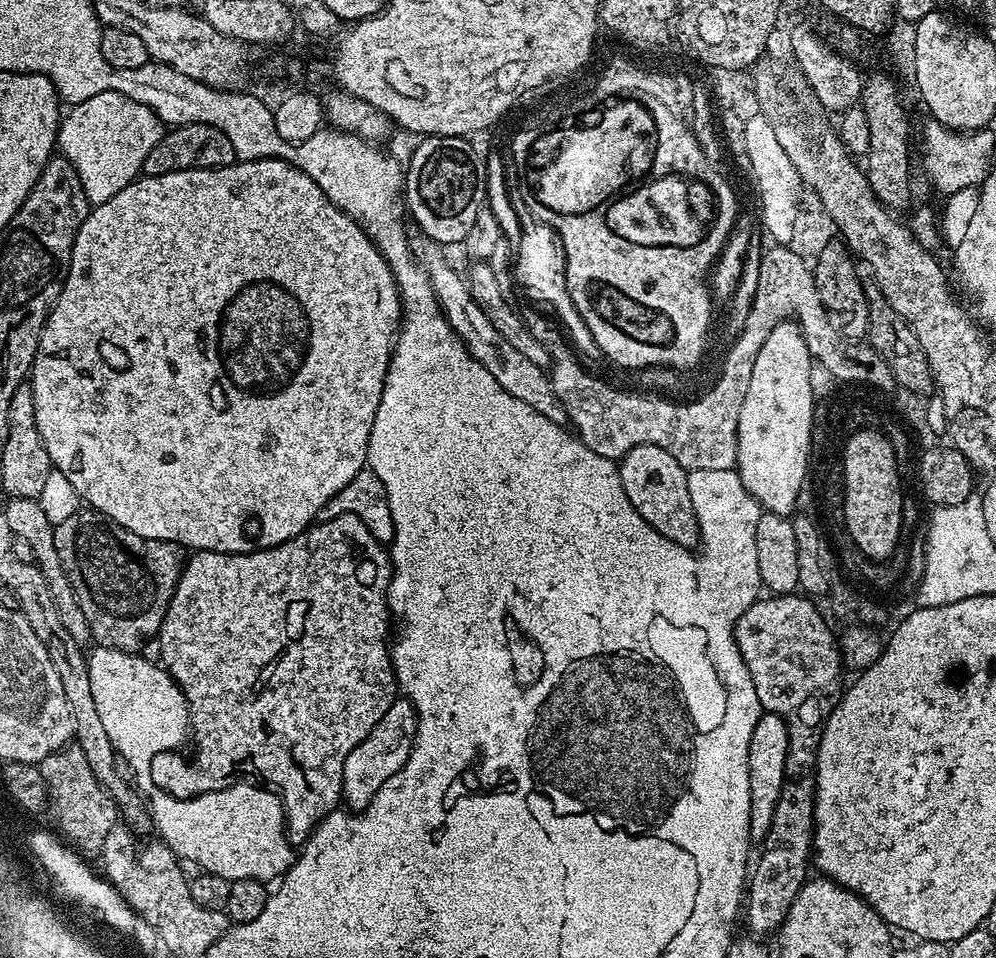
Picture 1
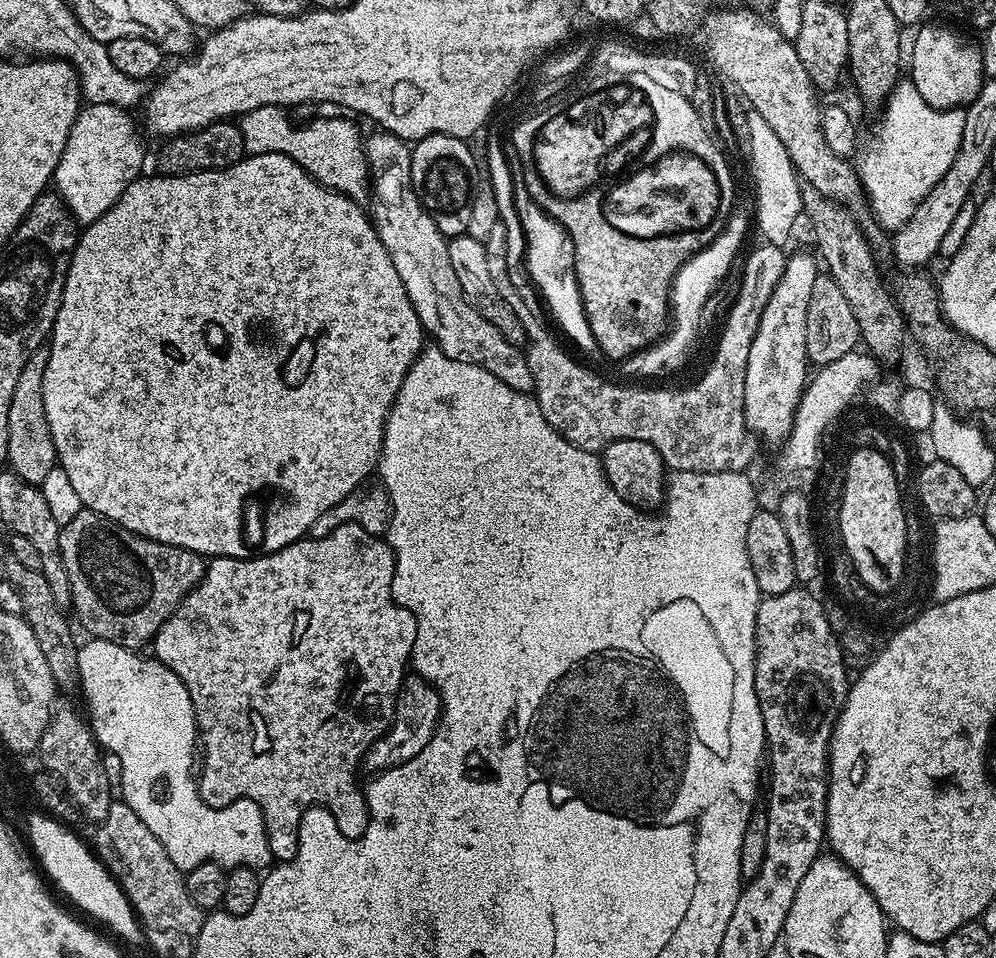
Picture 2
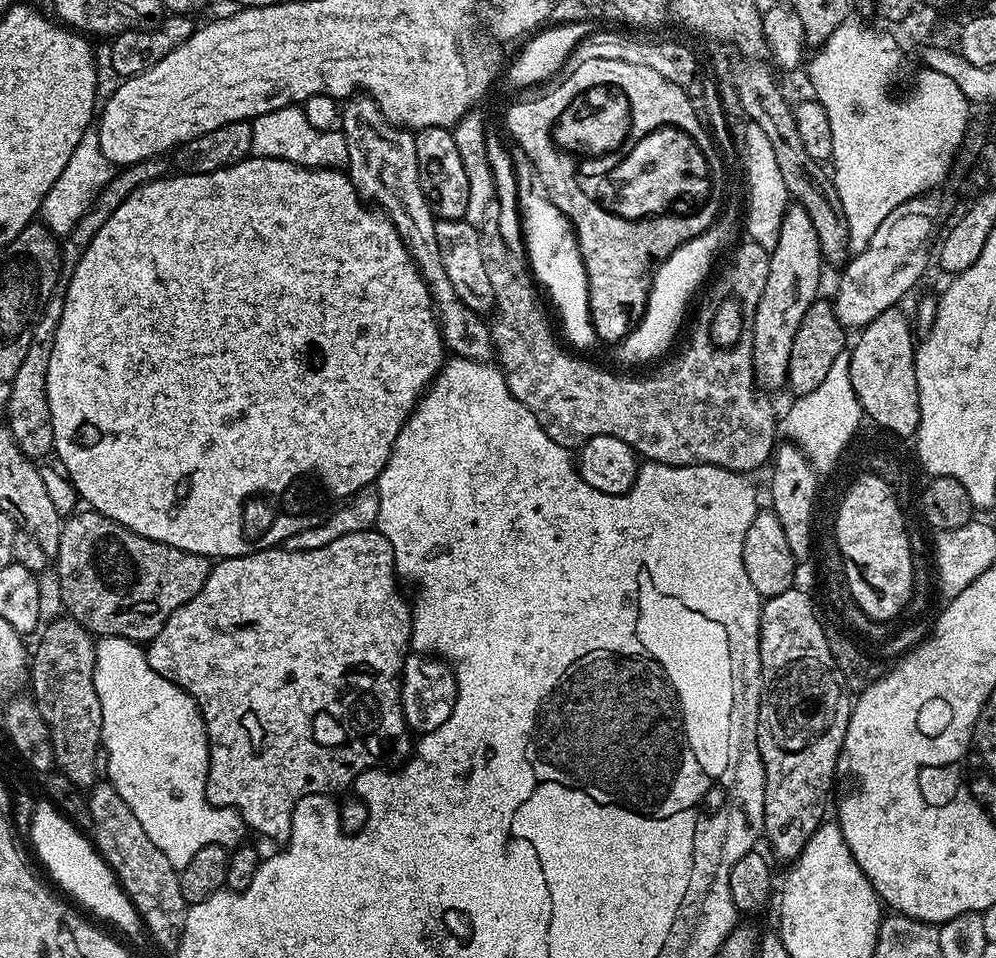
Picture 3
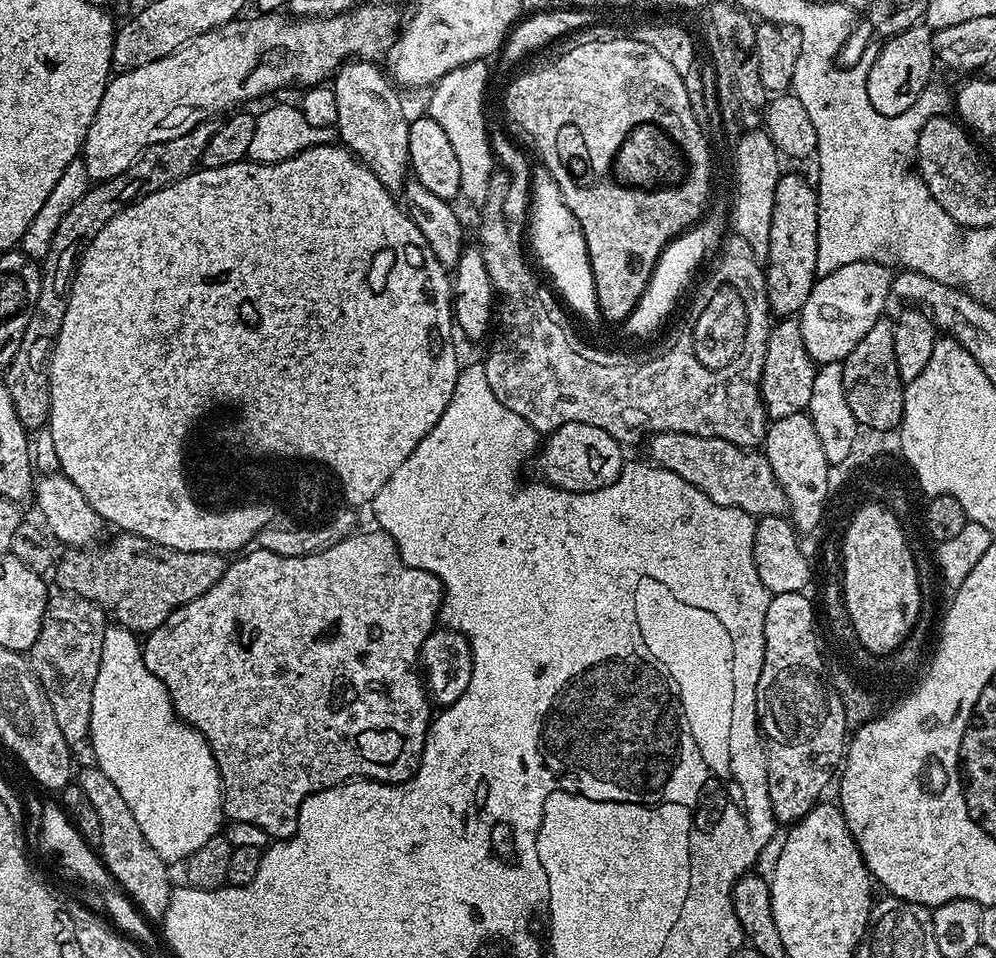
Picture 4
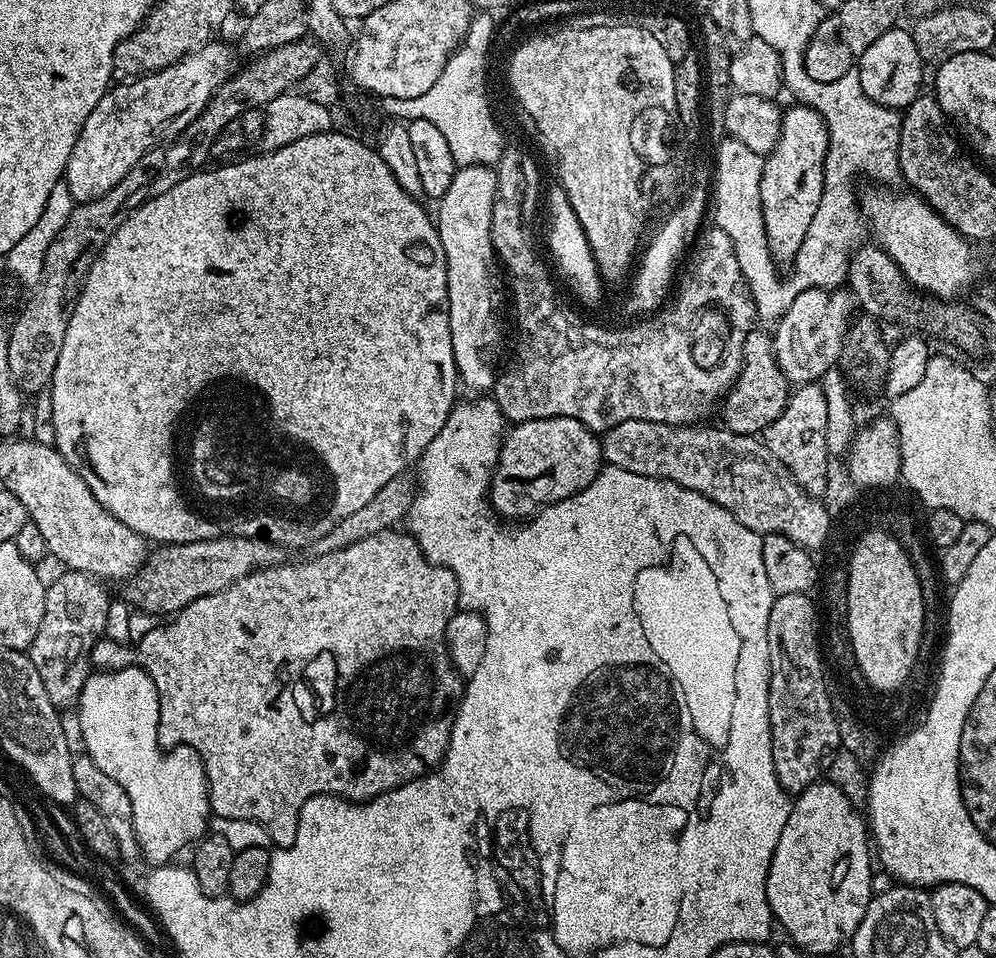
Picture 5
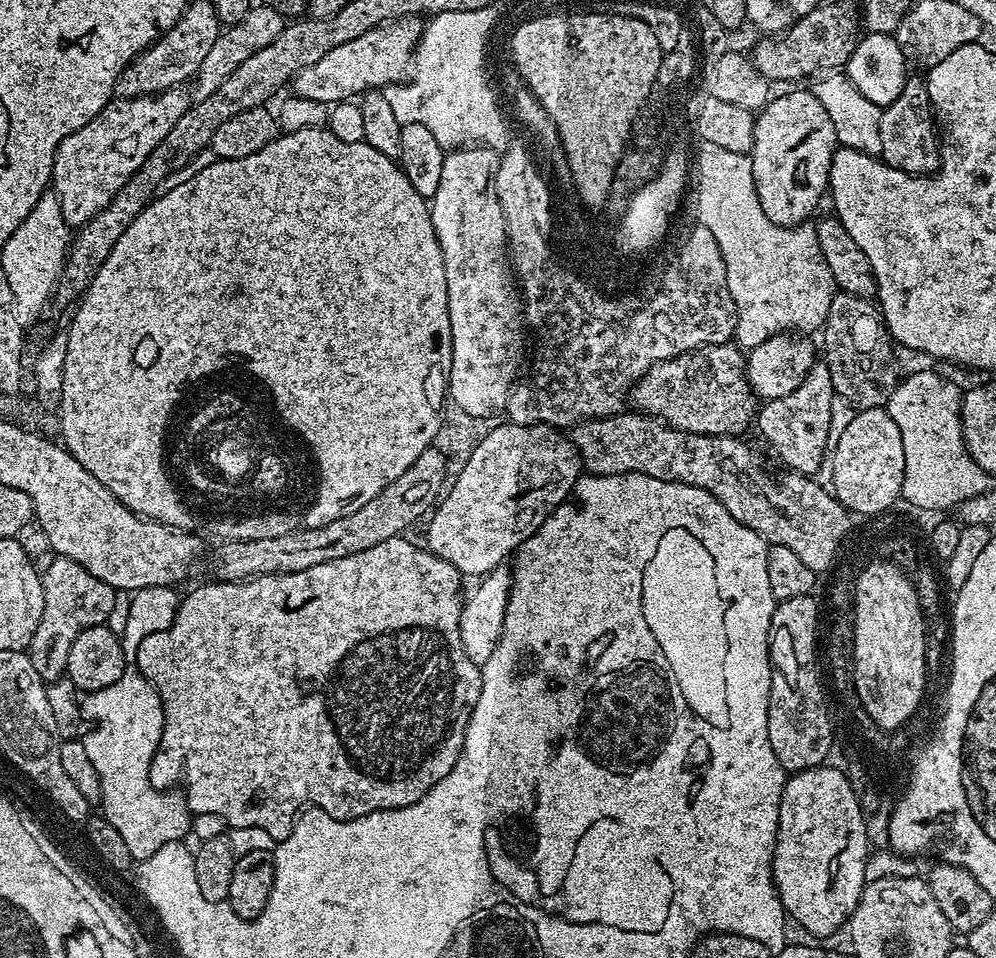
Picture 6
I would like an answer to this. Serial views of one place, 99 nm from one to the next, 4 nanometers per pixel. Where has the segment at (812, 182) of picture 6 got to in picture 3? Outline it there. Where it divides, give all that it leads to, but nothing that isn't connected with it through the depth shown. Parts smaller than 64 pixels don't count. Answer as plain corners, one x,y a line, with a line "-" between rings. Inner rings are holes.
792,206
784,213
784,221
780,224
780,233
771,249
768,261
770,270
766,274
766,286
760,295
757,313
753,322
753,356
752,371
756,374
756,383
761,389
784,388
788,379
788,363
794,346
794,334
798,334
798,326
802,326
802,318
806,310
818,299
816,292
820,288
820,243
818,234
814,234
814,222
810,222
810,214
799,206

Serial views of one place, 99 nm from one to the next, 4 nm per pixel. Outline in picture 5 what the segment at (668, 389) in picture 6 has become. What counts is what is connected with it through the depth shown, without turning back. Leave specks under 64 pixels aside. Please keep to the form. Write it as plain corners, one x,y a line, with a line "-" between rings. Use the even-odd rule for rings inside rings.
758,330
750,331
745,338
740,371
722,401
723,427
747,436
763,433
770,426
770,422
774,422
774,418
778,418
778,414
786,410
789,395
788,379
782,374
776,354
772,350
772,336

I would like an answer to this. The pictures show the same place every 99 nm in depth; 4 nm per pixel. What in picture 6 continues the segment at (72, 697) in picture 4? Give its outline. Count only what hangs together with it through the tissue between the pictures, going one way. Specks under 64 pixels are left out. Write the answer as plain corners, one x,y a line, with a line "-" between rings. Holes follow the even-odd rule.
56,556
48,562
48,569
43,569
42,572
42,619
39,620
38,630
34,630
34,638
26,649
34,662
34,670
38,670
45,682
57,680
65,675
67,654
70,653
70,646
78,634
88,627
107,625
110,610
114,610
114,598
117,593
117,589
102,582
102,578
94,578
90,570
78,566
78,562
70,558

